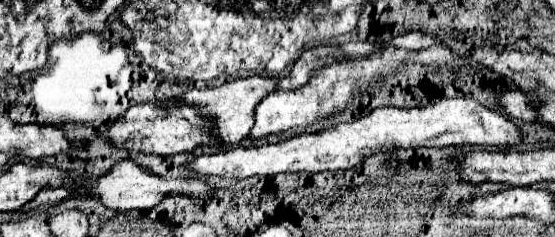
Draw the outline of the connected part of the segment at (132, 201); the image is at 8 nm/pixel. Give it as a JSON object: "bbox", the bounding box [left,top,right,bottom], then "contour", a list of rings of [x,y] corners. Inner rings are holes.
{"bbox":[19,160,211,212],"contour":[[[121,160],[117,162],[107,174],[99,176],[93,184],[89,186],[59,186],[59,188],[43,188],[31,202],[27,202],[19,212],[27,212],[39,206],[57,206],[67,198],[75,198],[75,196],[83,196],[83,198],[97,198],[105,208],[109,210],[133,210],[133,208],[141,208],[141,210],[149,210],[151,206],[159,204],[167,194],[187,194],[187,196],[199,196],[203,198],[205,194],[211,192],[211,186],[201,182],[201,180],[167,180],[161,178],[157,174],[153,174],[151,170],[131,162],[131,160]]]}

